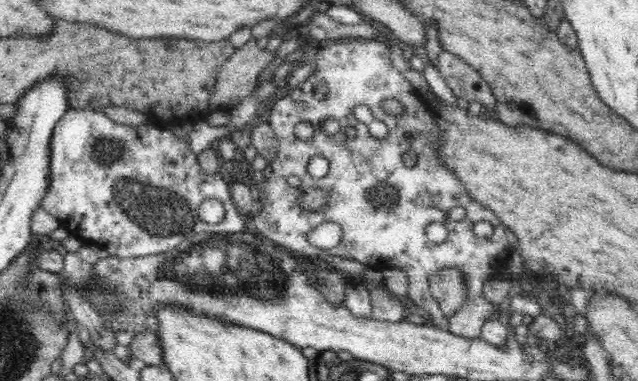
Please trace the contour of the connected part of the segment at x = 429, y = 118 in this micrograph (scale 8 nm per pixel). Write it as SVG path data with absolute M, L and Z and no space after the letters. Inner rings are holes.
M343 39L343 42L329 43L313 55L315 63L314 74L310 75L305 81L301 82L296 88L290 91L285 97L275 100L271 110L269 125L274 129L275 135L279 140L279 149L277 157L269 163L271 166L271 175L267 179L267 189L261 189L260 202L263 207L252 217L252 223L255 229L262 233L264 237L271 239L276 244L283 245L293 252L305 257L321 257L323 255L337 255L337 257L348 258L363 265L379 270L397 268L405 270L408 275L408 295L412 303L429 311L434 326L442 331L454 333L458 337L466 339L479 339L483 324L496 317L500 309L506 306L498 306L487 302L482 296L483 286L492 280L492 273L501 268L510 254L509 239L505 233L505 225L499 218L482 203L477 203L470 198L463 184L454 176L454 173L447 169L437 157L438 139L440 138L440 129L435 124L434 111L429 108L426 98L424 99L419 90L412 87L408 80L391 64L390 50L388 43L381 39ZM317 85L326 85L328 93L324 100L315 98L315 87ZM385 99L396 99L405 106L405 111L401 115L389 115L383 111L381 105ZM357 105L367 105L374 118L383 122L388 129L387 135L381 139L374 137L369 132L369 127L359 122L354 114L353 108ZM328 119L337 120L340 130L334 136L327 136L321 132L320 127ZM299 123L309 123L315 128L313 137L303 140L295 137L295 126ZM347 129L355 129L355 137L347 137ZM412 133L410 138L406 135ZM415 151L417 161L412 167L407 167L403 162L403 153ZM315 156L323 156L329 161L327 174L321 178L313 178L307 172L307 163ZM297 175L301 179L299 188L293 188L287 183L287 177ZM307 189L322 189L327 192L328 198L324 208L320 210L305 210L297 204L297 199L307 191ZM453 207L463 207L466 216L460 221L451 221L447 216L447 211ZM433 221L441 222L447 226L449 235L443 243L433 245L425 237L425 228ZM478 221L487 221L493 225L493 234L491 237L479 238L473 232L473 225ZM333 222L341 226L343 237L341 241L331 249L321 249L311 245L306 238L307 233L321 223ZM439 269L458 269L462 271L467 279L468 292L466 293L466 303L463 305L461 313L455 313L447 318L431 294L429 286L429 275L433 275Z

